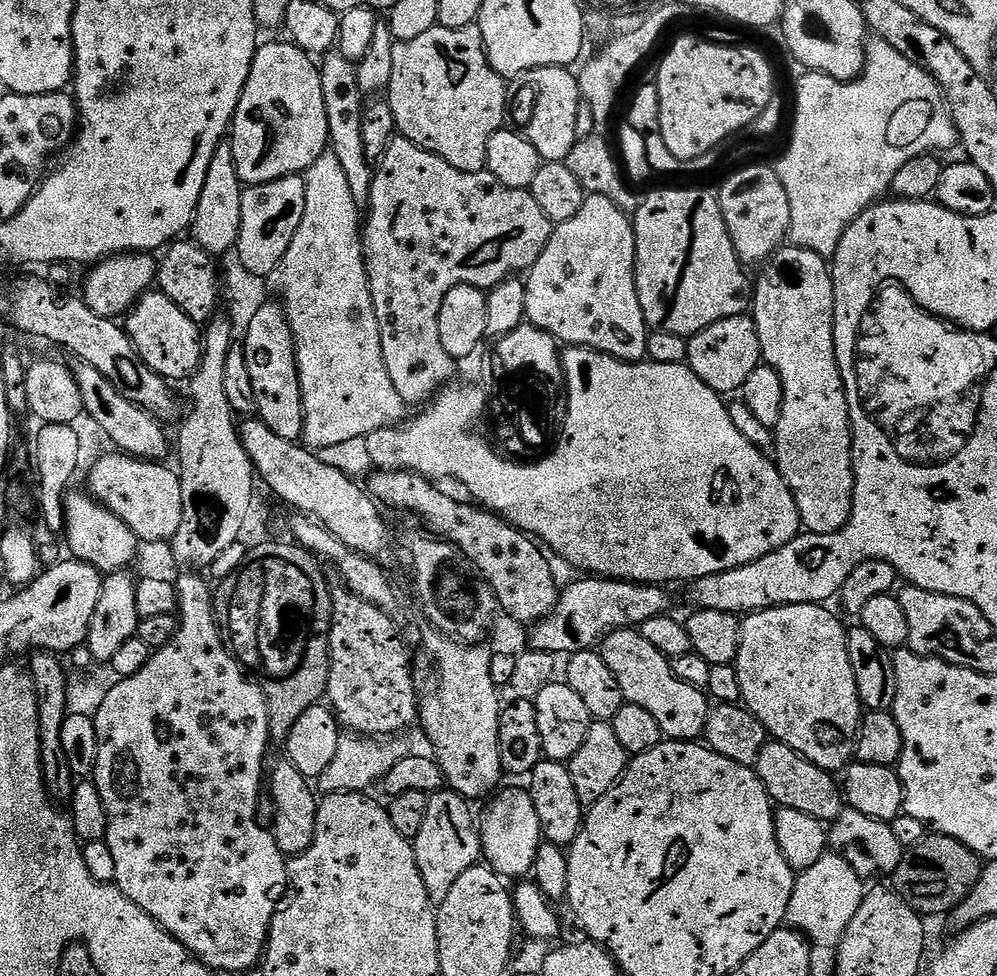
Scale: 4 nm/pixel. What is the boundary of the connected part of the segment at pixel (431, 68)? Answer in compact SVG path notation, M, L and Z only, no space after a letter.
M439 26L426 30L426 34L418 38L410 38L396 42L393 46L393 70L391 71L390 82L386 89L386 99L390 110L394 110L394 122L396 123L397 133L405 136L410 142L414 142L419 148L425 148L426 151L434 153L438 158L450 162L460 172L482 172L488 167L486 162L486 146L490 146L490 138L494 138L496 132L505 127L504 115L508 112L508 92L504 77L499 76L490 66L488 55L484 49L484 39L480 33L479 27L473 26L463 28L462 30L446 30Z

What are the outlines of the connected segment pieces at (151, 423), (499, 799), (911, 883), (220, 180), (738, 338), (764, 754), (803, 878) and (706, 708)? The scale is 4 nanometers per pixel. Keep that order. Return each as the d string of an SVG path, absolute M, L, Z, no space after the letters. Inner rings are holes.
M78 359L71 361L70 367L74 378L78 382L78 390L82 394L84 412L89 416L114 443L121 453L135 456L137 460L151 460L153 462L167 461L170 456L170 436L164 433L165 425L151 416L146 410L142 410L130 398L120 393L99 370L94 370L90 362L82 362Z
M506 786L488 803L490 804L478 824L481 855L485 863L503 879L523 879L531 873L533 864L537 860L537 852L544 840L532 795L527 789Z
M929 834L918 846L907 849L894 873L894 891L921 917L950 914L974 890L980 877L981 857L949 836Z
M221 142L210 158L210 170L206 170L206 183L202 186L202 198L198 198L198 210L192 220L190 236L209 256L220 258L223 252L231 253L236 246L242 222L242 194L244 188L238 178L238 166L234 166L232 145Z
M745 314L734 318L722 318L722 322L714 322L714 326L706 326L698 334L688 340L689 368L710 390L721 394L739 393L743 389L746 378L754 374L754 370L762 363L762 353L758 342L758 330L751 315Z
M779 742L765 744L754 767L762 786L766 786L773 805L790 810L802 810L802 814L810 814L810 818L818 818L825 822L836 820L846 806L837 777L814 766L814 762L798 755L790 746Z
M825 854L810 866L810 870L797 875L794 894L790 894L787 927L807 936L813 945L839 945L846 934L846 926L850 926L850 918L854 918L864 900L862 892L856 889L859 884L862 884L862 877L852 869L850 862L835 854Z
M623 628L610 633L598 651L606 666L614 670L614 678L618 678L618 686L622 686L625 701L654 714L661 733L667 739L696 742L703 737L710 711L709 697L701 689L676 679L672 673L672 661L652 643L646 642L639 630Z

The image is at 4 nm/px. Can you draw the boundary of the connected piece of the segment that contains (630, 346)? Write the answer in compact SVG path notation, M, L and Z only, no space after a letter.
M591 194L585 195L584 201L582 202L582 210L578 210L578 214L574 214L574 218L570 218L566 222L562 222L553 227L550 242L546 242L546 250L542 250L538 262L534 262L534 266L529 268L526 273L527 323L546 330L556 341L564 346L592 348L596 352L605 352L607 356L613 356L619 360L627 360L629 362L643 361L648 355L650 329L646 318L642 314L642 306L638 302L638 290L636 289L636 235L634 234L632 226L633 221L630 219L629 213L623 212L617 204L610 202L610 198Z

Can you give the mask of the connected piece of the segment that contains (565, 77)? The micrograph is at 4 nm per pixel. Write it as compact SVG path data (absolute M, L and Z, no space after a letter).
M536 68L528 73L526 83L532 87L532 117L528 120L526 135L541 161L559 164L567 161L576 145L578 110L582 103L580 81L575 71L563 68Z

